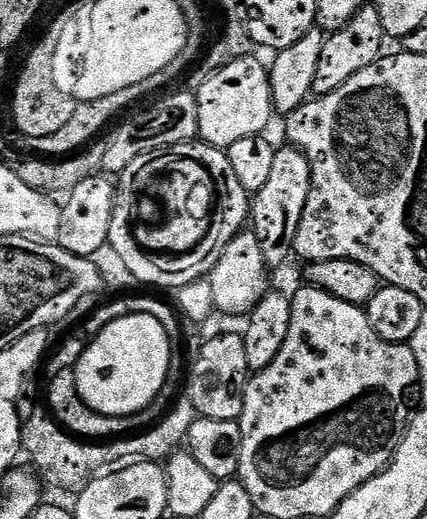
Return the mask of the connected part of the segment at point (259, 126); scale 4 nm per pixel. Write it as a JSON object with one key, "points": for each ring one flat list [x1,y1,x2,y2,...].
{"points":[[231,59,230,63,219,69,213,75,207,75,206,81,199,88,196,88,198,97,198,135,207,144,214,148,228,150,232,142,240,142,240,138,252,138,261,136,267,130,272,117,272,105,270,103,270,82,268,79,267,69,262,68,258,60,238,60]]}

